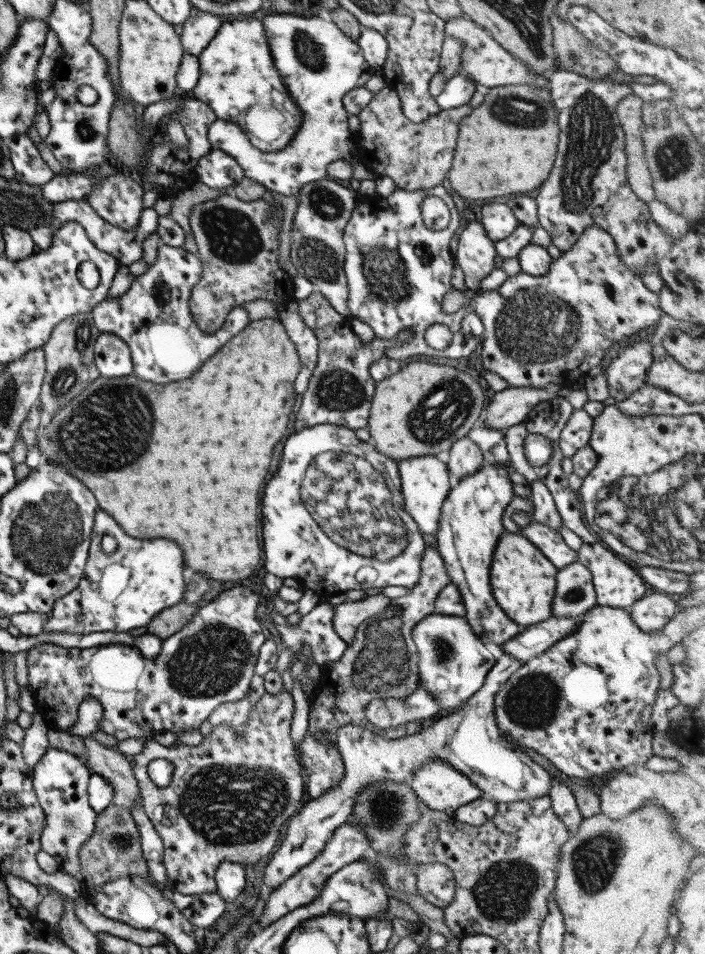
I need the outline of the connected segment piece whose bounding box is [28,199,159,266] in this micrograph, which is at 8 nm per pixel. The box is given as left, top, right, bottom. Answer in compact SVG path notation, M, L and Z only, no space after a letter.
M67 199L65 201L53 203L49 221L43 223L43 225L37 225L37 227L33 227L33 229L29 229L28 234L29 237L31 237L32 244L44 250L49 247L50 235L56 232L57 227L63 225L63 223L67 223L67 221L73 221L74 223L79 223L79 225L83 227L83 231L88 240L91 241L98 250L111 255L113 259L118 261L119 265L127 266L141 259L142 245L145 241L145 237L149 234L154 234L155 229L157 229L157 215L159 214L152 208L141 209L139 223L137 223L133 229L120 229L109 224L106 220L103 220L103 218L101 218L83 199Z

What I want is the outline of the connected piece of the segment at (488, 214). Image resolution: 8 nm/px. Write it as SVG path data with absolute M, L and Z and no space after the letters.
M488 203L481 207L481 226L489 241L495 242L509 237L517 228L518 222L511 210L503 203Z

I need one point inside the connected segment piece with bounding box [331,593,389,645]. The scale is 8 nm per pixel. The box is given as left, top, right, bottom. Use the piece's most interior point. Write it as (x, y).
(347, 616)

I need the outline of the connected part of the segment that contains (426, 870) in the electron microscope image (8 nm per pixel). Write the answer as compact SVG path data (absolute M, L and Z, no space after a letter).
M440 863L417 864L413 867L417 895L429 904L444 909L455 894L455 880L451 870Z

